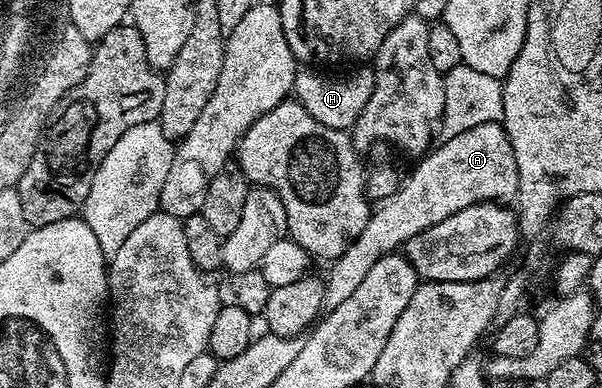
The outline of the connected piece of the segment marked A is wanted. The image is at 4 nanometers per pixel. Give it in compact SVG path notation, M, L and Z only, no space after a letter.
M497 121L480 123L468 130L441 142L425 154L410 177L403 178L401 185L395 192L386 196L370 214L364 231L357 236L356 240L342 252L341 256L331 262L331 269L326 274L324 284L326 287L323 304L329 309L335 309L340 303L344 303L352 291L364 281L364 276L372 269L381 257L389 256L390 253L399 250L412 235L419 234L430 226L435 226L449 215L466 207L474 206L477 202L496 201L503 202L513 200L518 194L519 168L516 167L515 152L512 149L511 139L506 133L505 126Z

